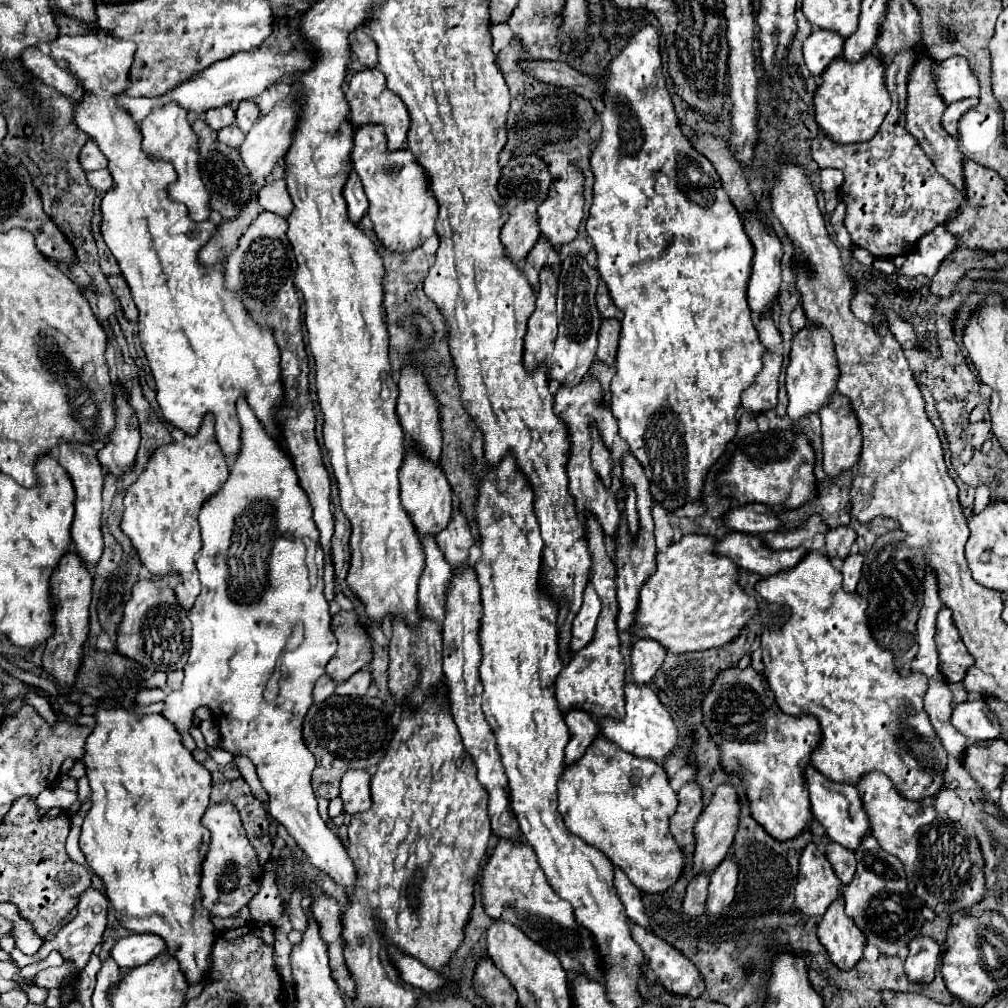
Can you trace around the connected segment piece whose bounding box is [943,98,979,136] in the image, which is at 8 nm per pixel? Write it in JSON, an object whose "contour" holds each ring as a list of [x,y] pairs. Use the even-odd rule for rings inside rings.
{"contour":[[[965,98],[965,100],[959,100],[959,102],[949,104],[947,110],[945,110],[945,114],[943,114],[943,128],[945,128],[951,136],[957,136],[957,134],[959,134],[959,132],[957,132],[957,122],[959,122],[959,118],[961,118],[967,110],[975,108],[977,104],[979,104],[977,98]]]}

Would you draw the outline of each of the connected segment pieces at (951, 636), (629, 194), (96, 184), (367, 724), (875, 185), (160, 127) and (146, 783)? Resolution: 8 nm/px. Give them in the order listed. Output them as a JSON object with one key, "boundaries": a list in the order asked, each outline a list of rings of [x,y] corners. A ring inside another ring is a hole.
{"boundaries":[[[[943,608],[937,616],[937,650],[939,650],[939,666],[947,682],[961,682],[967,670],[973,664],[973,656],[967,652],[957,626],[953,624],[953,616],[949,608]]],[[[646,26],[631,37],[631,42],[627,48],[621,50],[619,56],[613,58],[609,74],[601,76],[603,82],[603,104],[605,110],[599,114],[599,120],[603,124],[601,132],[601,142],[595,146],[591,152],[591,170],[595,174],[595,186],[593,186],[593,204],[589,208],[589,218],[587,218],[587,234],[597,250],[597,264],[599,264],[599,276],[607,284],[609,294],[613,302],[617,304],[619,310],[625,312],[625,318],[621,320],[621,340],[619,340],[619,350],[617,350],[617,374],[611,382],[611,412],[617,418],[619,424],[619,436],[629,444],[629,450],[633,456],[639,460],[639,464],[645,470],[645,476],[649,478],[651,484],[651,496],[655,504],[661,504],[667,512],[677,512],[689,502],[697,502],[701,498],[703,490],[703,480],[709,472],[709,468],[723,456],[727,450],[727,444],[733,440],[737,432],[737,408],[741,404],[741,392],[747,390],[757,372],[762,368],[763,354],[767,348],[763,346],[751,312],[747,304],[747,282],[751,276],[751,266],[753,266],[753,244],[749,236],[743,230],[741,218],[737,218],[737,210],[733,208],[729,196],[725,196],[721,180],[701,156],[691,142],[683,136],[671,96],[665,86],[665,78],[661,72],[661,54],[659,54],[659,36],[657,30]]],[[[107,170],[87,172],[87,180],[89,180],[89,184],[91,184],[95,190],[99,190],[99,192],[107,192],[107,190],[111,188],[111,184],[113,184],[113,178],[111,178],[111,174],[109,174]]],[[[329,696],[323,704],[313,704],[303,722],[303,740],[307,748],[313,752],[317,766],[313,770],[313,788],[319,798],[337,798],[339,796],[339,780],[351,768],[369,768],[381,762],[387,752],[389,740],[393,738],[393,724],[385,704],[379,698],[371,696]]],[[[901,50],[893,58],[891,64],[895,76],[887,72],[887,86],[895,96],[897,80],[897,98],[893,98],[893,106],[875,138],[843,146],[819,130],[811,142],[811,156],[819,168],[839,168],[845,174],[845,182],[839,188],[839,198],[847,204],[845,228],[849,230],[853,244],[869,250],[875,258],[909,254],[921,236],[943,224],[949,212],[959,208],[963,202],[963,194],[933,168],[925,152],[921,152],[913,136],[909,136],[905,122],[901,122],[907,106],[907,82],[917,58],[919,54],[915,54],[915,50]],[[873,228],[877,228],[877,232],[873,232]]],[[[167,102],[165,106],[153,108],[147,118],[141,122],[143,132],[143,150],[153,158],[163,158],[171,162],[177,172],[177,182],[169,186],[169,196],[177,202],[183,202],[189,208],[189,216],[197,222],[209,218],[209,194],[199,176],[199,140],[191,128],[189,114],[177,102]]],[[[115,694],[115,696],[107,696],[111,700],[119,700],[121,706],[113,708],[113,710],[105,710],[103,706],[97,706],[97,726],[93,730],[93,734],[87,738],[85,744],[85,764],[87,764],[87,778],[91,784],[91,810],[85,816],[83,822],[83,832],[81,832],[81,850],[85,854],[85,860],[89,864],[89,868],[101,878],[101,882],[105,884],[105,896],[109,898],[113,910],[115,910],[115,918],[119,920],[119,924],[131,932],[137,934],[157,934],[165,940],[167,944],[167,952],[179,960],[181,972],[185,974],[189,984],[197,984],[197,982],[207,982],[209,980],[209,958],[213,952],[213,944],[215,944],[215,926],[211,922],[211,914],[201,906],[201,890],[199,890],[199,882],[201,882],[201,864],[209,852],[209,830],[201,824],[201,818],[205,814],[205,810],[209,808],[209,796],[211,796],[211,774],[205,766],[197,764],[191,756],[191,752],[181,744],[179,732],[173,728],[173,724],[169,724],[169,720],[165,720],[161,714],[151,714],[151,716],[137,716],[133,712],[133,702],[131,700],[123,700],[123,694]]]]}

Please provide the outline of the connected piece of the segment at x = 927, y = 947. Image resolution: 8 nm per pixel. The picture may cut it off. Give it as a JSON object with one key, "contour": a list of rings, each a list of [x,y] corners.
{"contour":[[[915,938],[909,944],[905,974],[911,982],[931,982],[941,960],[941,946],[933,938]]]}

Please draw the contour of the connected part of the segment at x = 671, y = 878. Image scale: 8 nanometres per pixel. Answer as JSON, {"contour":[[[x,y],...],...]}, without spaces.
{"contour":[[[597,738],[587,748],[579,764],[565,768],[559,780],[559,812],[565,818],[567,828],[591,846],[599,848],[643,894],[667,892],[671,886],[675,886],[685,868],[685,854],[669,832],[669,818],[675,814],[675,808],[677,794],[671,788],[665,770],[657,768],[657,764],[645,764],[645,760],[625,756],[617,744],[605,738]]]}

